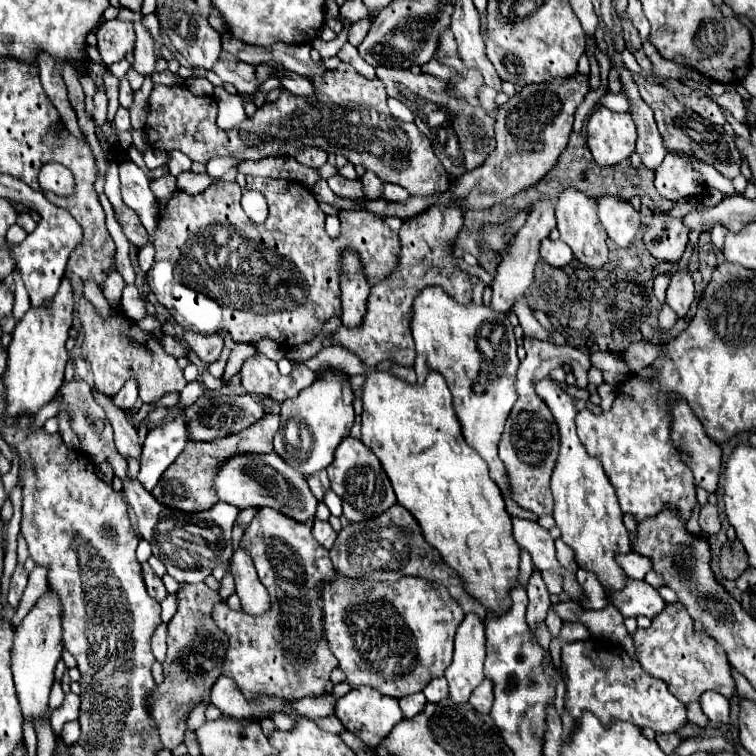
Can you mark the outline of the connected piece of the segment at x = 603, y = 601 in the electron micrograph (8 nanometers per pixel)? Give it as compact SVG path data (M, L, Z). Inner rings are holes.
M579 568L577 573L578 583L583 586L585 594L589 600L585 600L583 608L593 608L593 610L601 610L607 606L607 596L605 596L605 588L601 586L601 582L597 580L597 576L585 568Z

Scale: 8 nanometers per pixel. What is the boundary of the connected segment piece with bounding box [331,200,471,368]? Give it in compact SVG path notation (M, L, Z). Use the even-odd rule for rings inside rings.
M451 200L447 204L435 204L427 208L413 220L405 220L403 228L399 230L401 236L401 254L395 272L389 274L383 282L371 286L371 294L367 300L367 314L363 324L357 328L341 326L331 336L331 346L343 346L369 368L375 368L383 360L395 360L401 366L411 366L415 360L415 348L411 338L411 306L415 296L425 286L441 286L447 290L457 302L471 300L471 282L469 274L459 270L453 264L453 250L451 244L463 226L463 210ZM431 240L431 248L427 244Z

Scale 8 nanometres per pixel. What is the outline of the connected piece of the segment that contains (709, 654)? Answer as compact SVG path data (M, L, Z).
M667 604L663 612L651 620L651 626L647 630L639 628L633 634L643 670L653 678L663 680L677 698L681 694L683 704L699 702L701 694L707 690L715 690L727 698L735 696L737 686L731 676L725 652L705 632L693 632L687 636L687 624L693 624L687 610L681 604Z

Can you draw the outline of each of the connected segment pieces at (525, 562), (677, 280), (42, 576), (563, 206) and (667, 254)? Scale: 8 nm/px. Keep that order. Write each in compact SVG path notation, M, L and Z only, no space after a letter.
M521 549L518 581L523 586L527 585L529 577L532 574L533 567L534 565L530 554L526 550Z
M677 270L671 276L665 304L677 314L677 318L683 318L687 314L689 306L693 304L693 300L695 300L695 288L693 288L693 280L691 280L691 272Z
M35 566L35 570L29 574L29 582L27 582L27 588L23 592L23 598L21 598L21 604L13 616L13 626L19 626L19 622L29 614L29 610L37 604L37 600L41 596L45 596L49 592L49 584L47 584L47 574L45 574L45 568L39 568Z
M565 188L557 198L555 216L557 216L557 228L561 232L561 240L569 244L575 258L589 268L601 268L607 262L607 244L605 244L607 232L597 216L597 198L577 188Z
M657 214L645 232L645 246L659 260L679 262L687 242L689 228L685 228L683 218L669 214Z

